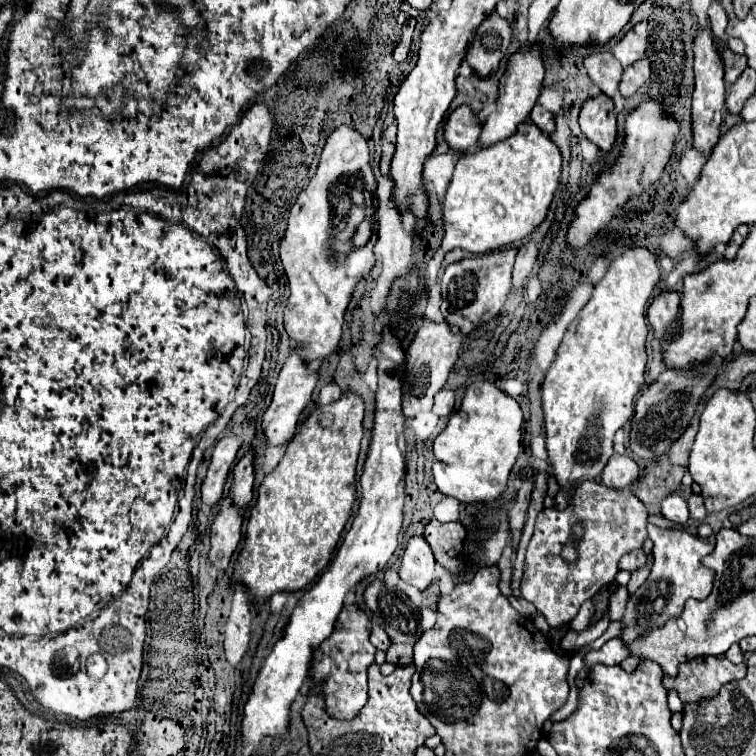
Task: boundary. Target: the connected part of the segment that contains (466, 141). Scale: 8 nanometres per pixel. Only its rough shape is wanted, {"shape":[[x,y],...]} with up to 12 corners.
{"shape":[[460,105],[444,127],[444,139],[462,153],[476,149],[482,123]]}

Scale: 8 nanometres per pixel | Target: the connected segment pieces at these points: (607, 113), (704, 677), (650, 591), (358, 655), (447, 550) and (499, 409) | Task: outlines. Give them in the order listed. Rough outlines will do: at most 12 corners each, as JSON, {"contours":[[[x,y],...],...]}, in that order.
{"contours":[[[604,93],[584,101],[580,129],[600,149],[616,139],[614,103]],[[696,657],[676,677],[664,677],[684,703],[700,703],[746,665]],[[648,525],[654,565],[628,597],[622,643],[702,601],[714,547],[686,531]],[[356,603],[312,651],[312,687],[332,719],[368,701],[376,647]],[[432,519],[424,539],[434,559],[452,573],[462,571],[454,553],[466,531],[460,523]],[[468,385],[433,442],[440,493],[496,499],[522,441],[520,405]]]}

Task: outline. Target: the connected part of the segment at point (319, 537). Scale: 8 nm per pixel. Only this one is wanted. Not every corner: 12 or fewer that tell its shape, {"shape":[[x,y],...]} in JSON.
{"shape":[[364,405],[312,411],[260,485],[230,587],[300,591],[354,503]]}

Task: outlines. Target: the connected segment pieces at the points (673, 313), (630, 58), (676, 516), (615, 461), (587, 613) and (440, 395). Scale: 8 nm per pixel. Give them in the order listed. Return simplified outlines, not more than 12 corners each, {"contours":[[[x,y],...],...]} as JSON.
{"contours":[[[658,295],[648,321],[658,341],[682,335],[680,295]],[[646,21],[636,23],[614,47],[622,67],[642,59]],[[680,495],[662,501],[662,515],[672,523],[688,521],[688,505]],[[614,453],[602,471],[602,483],[626,489],[638,479],[638,465]],[[584,601],[570,621],[574,631],[584,631],[594,615],[594,603]],[[438,391],[432,411],[440,417],[452,413],[454,391]]]}

